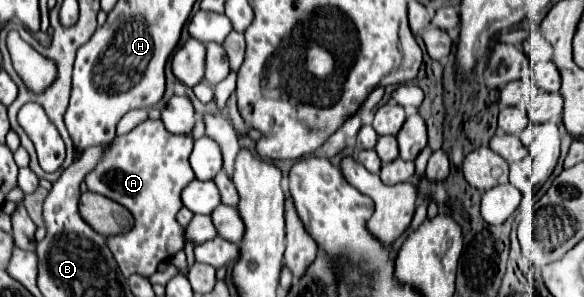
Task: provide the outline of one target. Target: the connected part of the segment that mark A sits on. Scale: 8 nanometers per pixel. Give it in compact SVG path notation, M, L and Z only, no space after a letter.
M144 120L126 136L116 136L104 148L100 164L84 178L88 190L122 204L134 216L134 228L126 234L106 236L108 250L118 260L124 278L132 274L148 278L160 262L168 262L170 256L184 248L184 228L176 222L176 212L182 208L180 192L194 180L188 162L192 144L188 136L170 134L162 120Z

